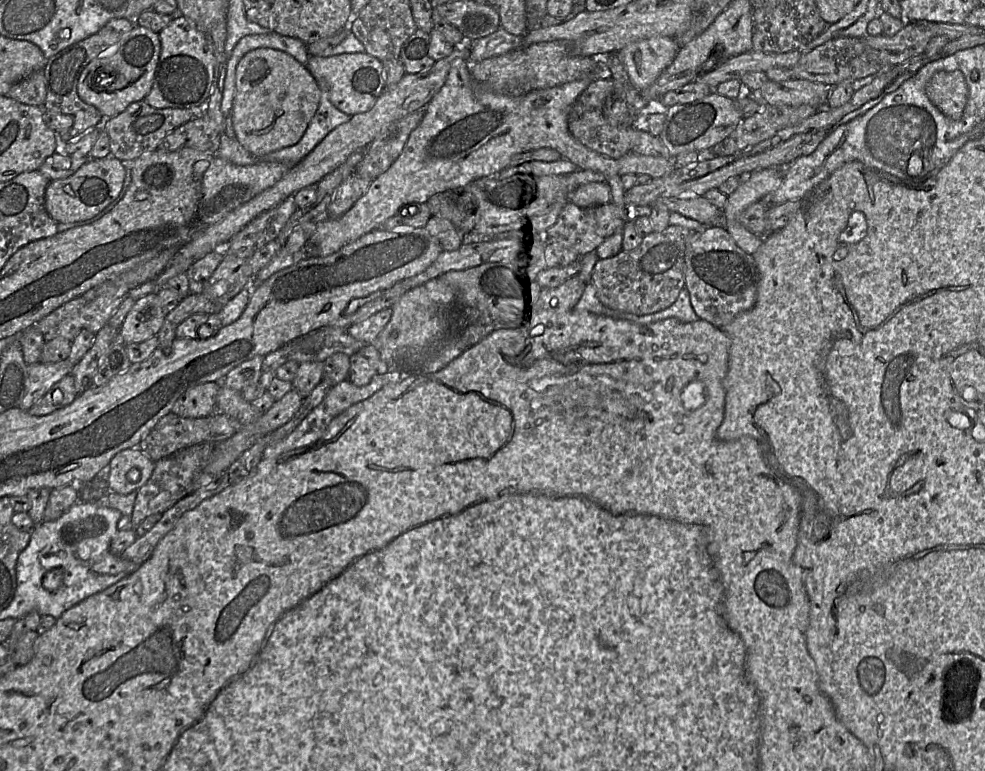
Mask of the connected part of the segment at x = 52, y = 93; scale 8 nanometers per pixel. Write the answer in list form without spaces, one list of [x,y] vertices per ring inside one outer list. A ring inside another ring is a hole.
[[[112,19],[97,33],[68,46],[46,60],[42,68],[46,85],[46,98],[42,109],[44,111],[69,115],[72,118],[71,127],[65,132],[57,133],[60,140],[67,142],[75,137],[79,137],[91,128],[101,128],[105,119],[103,119],[100,112],[94,106],[83,102],[79,98],[77,94],[77,82],[84,68],[93,59],[101,56],[105,50],[114,49],[133,27],[135,27],[135,24],[127,19]]]

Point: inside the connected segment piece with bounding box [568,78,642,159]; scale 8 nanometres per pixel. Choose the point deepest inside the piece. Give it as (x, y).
(587, 122)

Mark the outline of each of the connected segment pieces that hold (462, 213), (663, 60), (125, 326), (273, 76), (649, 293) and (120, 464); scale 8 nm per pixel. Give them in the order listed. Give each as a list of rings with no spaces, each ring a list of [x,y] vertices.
[[[456,191],[440,192],[431,196],[426,202],[426,204],[432,216],[449,220],[457,228],[457,230],[463,236],[463,242],[464,242],[464,237],[468,236],[469,234],[473,232],[473,228],[475,225],[475,212],[476,212],[477,206],[474,201],[474,198],[472,197],[470,193],[456,192]]]
[[[655,36],[627,44],[618,56],[633,86],[645,91],[673,63],[679,50],[675,38]]]
[[[149,293],[133,304],[119,329],[119,340],[124,345],[144,342],[157,335],[164,319],[158,293]]]
[[[270,48],[246,53],[237,64],[231,124],[240,145],[257,158],[293,146],[303,137],[321,97],[319,85],[291,55]]]
[[[669,225],[663,231],[644,236],[641,244],[631,251],[621,250],[612,257],[599,259],[594,266],[591,283],[601,303],[608,308],[636,315],[652,314],[671,306],[685,286],[685,250],[694,233],[683,226]]]
[[[138,448],[116,454],[105,471],[110,491],[118,494],[136,492],[151,477],[155,462]]]

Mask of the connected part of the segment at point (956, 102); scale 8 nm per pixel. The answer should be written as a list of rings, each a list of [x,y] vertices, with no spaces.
[[[938,71],[927,83],[925,92],[942,113],[957,118],[962,113],[968,89],[961,71]]]

